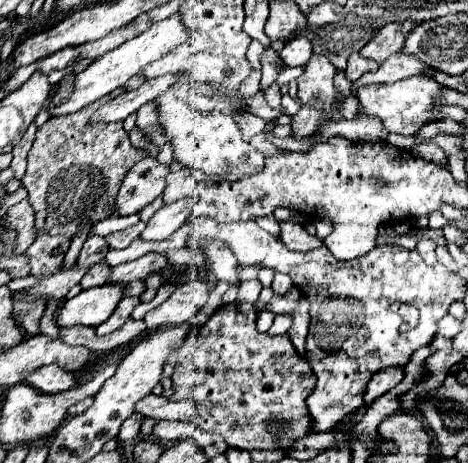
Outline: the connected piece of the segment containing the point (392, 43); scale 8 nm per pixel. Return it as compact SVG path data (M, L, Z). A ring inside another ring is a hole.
M401 21L401 23L389 23L385 25L379 35L375 35L375 39L371 39L371 43L367 43L361 53L375 59L377 63L383 63L389 55L399 53L403 47L403 35L407 35L407 31L411 31L415 23L411 21ZM387 31L387 37L381 37L381 33Z

